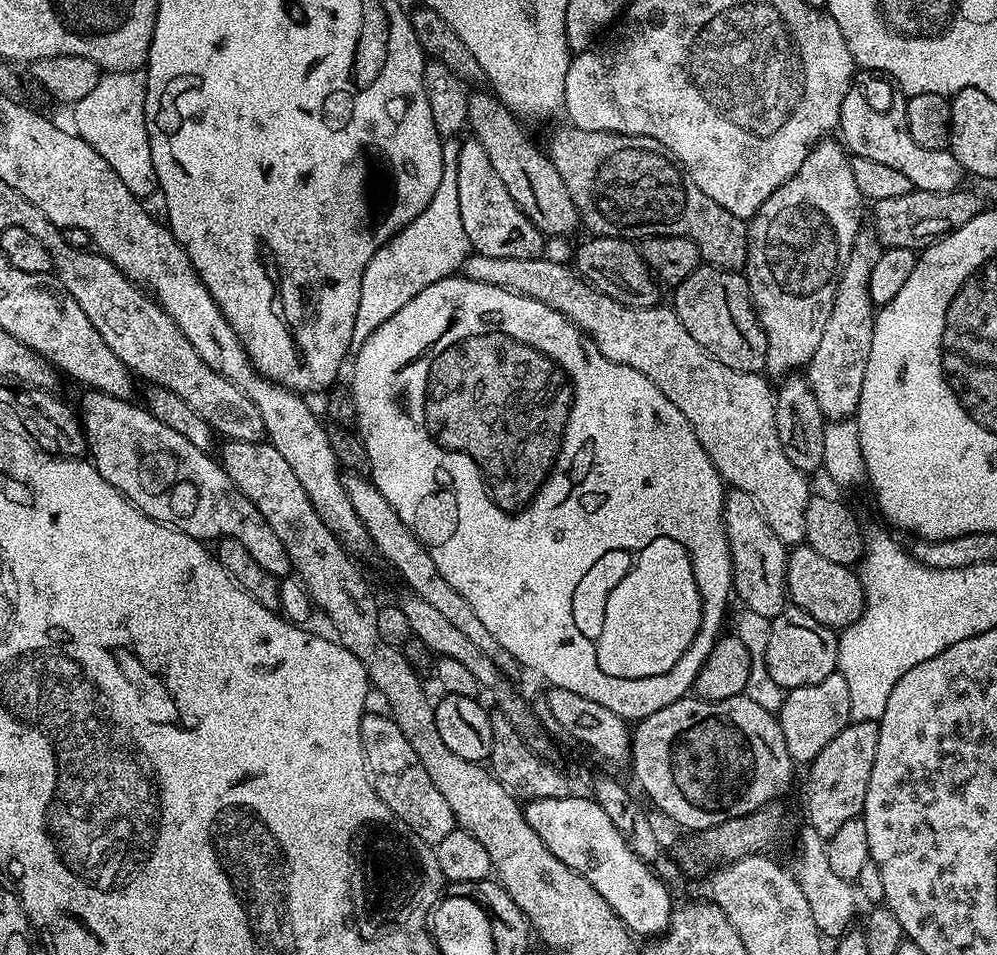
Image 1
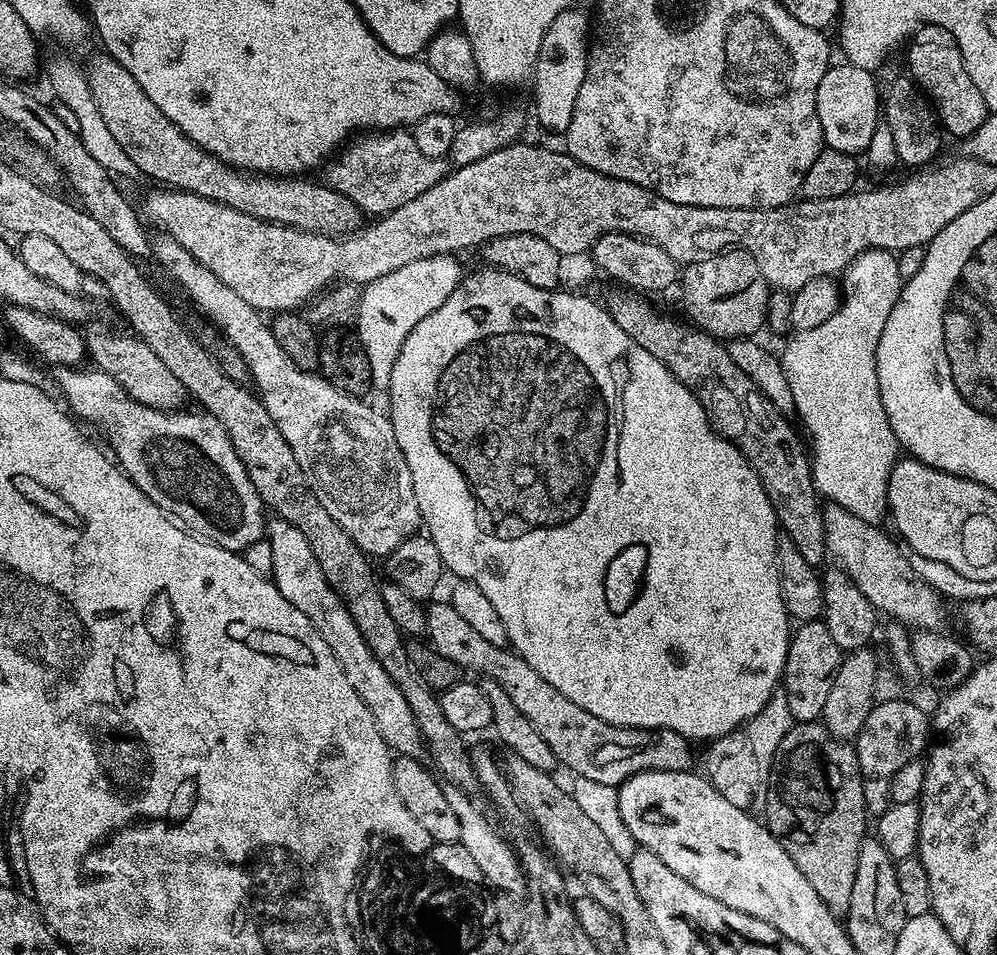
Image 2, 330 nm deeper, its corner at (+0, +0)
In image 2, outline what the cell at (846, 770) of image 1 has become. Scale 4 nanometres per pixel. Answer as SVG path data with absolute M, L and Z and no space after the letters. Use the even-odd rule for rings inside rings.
M907 698L882 700L872 705L870 718L866 718L866 726L862 726L862 730L856 735L854 747L860 773L864 779L864 806L873 817L879 818L888 809L892 799L890 786L894 774L898 774L898 770L902 770L902 766L906 766L906 762L917 759L929 747L929 744L930 716L927 711L924 713L918 705L911 704Z

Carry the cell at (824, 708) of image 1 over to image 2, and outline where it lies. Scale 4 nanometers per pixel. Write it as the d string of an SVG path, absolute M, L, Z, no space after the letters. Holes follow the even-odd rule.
M823 619L805 620L797 628L800 629L791 633L788 642L782 689L796 722L816 722L823 717L826 697L840 669L842 649L830 638L830 630L826 630Z

